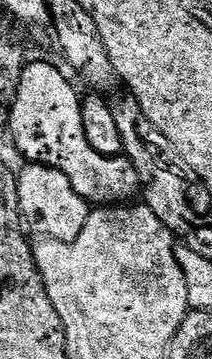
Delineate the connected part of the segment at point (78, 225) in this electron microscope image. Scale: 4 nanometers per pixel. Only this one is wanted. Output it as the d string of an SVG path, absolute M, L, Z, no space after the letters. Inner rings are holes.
M33 163L18 173L20 191L20 211L22 220L31 230L38 232L39 238L51 237L57 241L74 241L84 231L84 223L92 212L91 206L68 183L68 175L47 165Z

